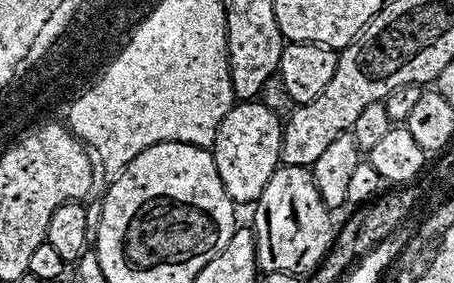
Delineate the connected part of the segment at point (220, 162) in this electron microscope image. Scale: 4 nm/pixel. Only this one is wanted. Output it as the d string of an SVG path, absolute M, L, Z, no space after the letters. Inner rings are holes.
M244 99L233 104L232 110L224 116L216 132L216 140L210 146L210 152L216 160L218 175L233 202L254 203L262 195L266 183L270 183L270 175L274 175L281 164L280 140L283 134L282 121L278 114L256 99Z

